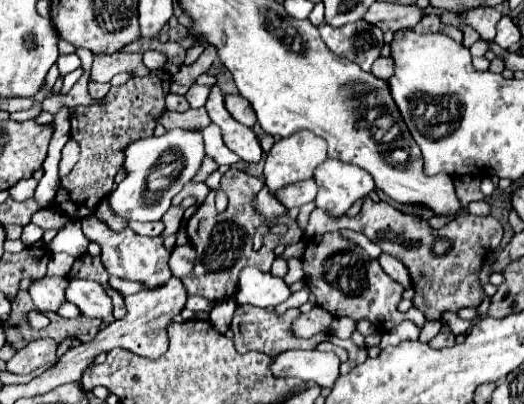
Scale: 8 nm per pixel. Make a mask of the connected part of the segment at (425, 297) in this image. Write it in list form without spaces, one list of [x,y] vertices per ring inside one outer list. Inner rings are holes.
[[[365,199],[361,211],[355,217],[329,217],[321,209],[315,209],[309,217],[309,235],[321,235],[337,229],[353,229],[367,235],[375,245],[383,249],[383,253],[393,255],[403,261],[411,273],[413,289],[415,289],[415,307],[423,311],[427,319],[439,319],[443,311],[457,311],[461,307],[479,307],[485,293],[479,287],[479,271],[489,249],[499,247],[503,237],[501,223],[491,217],[477,217],[471,213],[457,215],[449,225],[441,229],[433,229],[427,219],[419,215],[401,213],[385,201]]]

